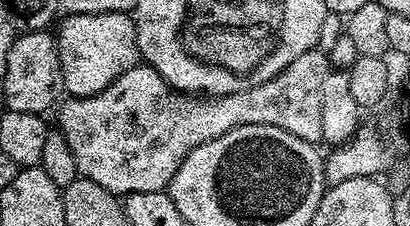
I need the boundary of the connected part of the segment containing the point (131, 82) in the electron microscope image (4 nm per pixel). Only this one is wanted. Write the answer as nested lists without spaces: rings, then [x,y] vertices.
[[[320,50],[304,52],[291,62],[275,78],[248,88],[246,92],[232,92],[226,96],[202,98],[197,94],[182,94],[169,87],[160,74],[144,62],[139,62],[131,70],[119,74],[102,92],[94,96],[75,96],[66,99],[60,105],[61,113],[57,116],[56,127],[67,138],[71,154],[75,154],[75,166],[84,179],[99,182],[103,190],[113,193],[118,198],[129,196],[132,192],[164,192],[173,183],[183,158],[199,146],[235,130],[239,126],[266,124],[279,126],[303,142],[320,145],[323,134],[323,118],[319,106],[319,86],[321,79],[331,70],[329,58]]]

